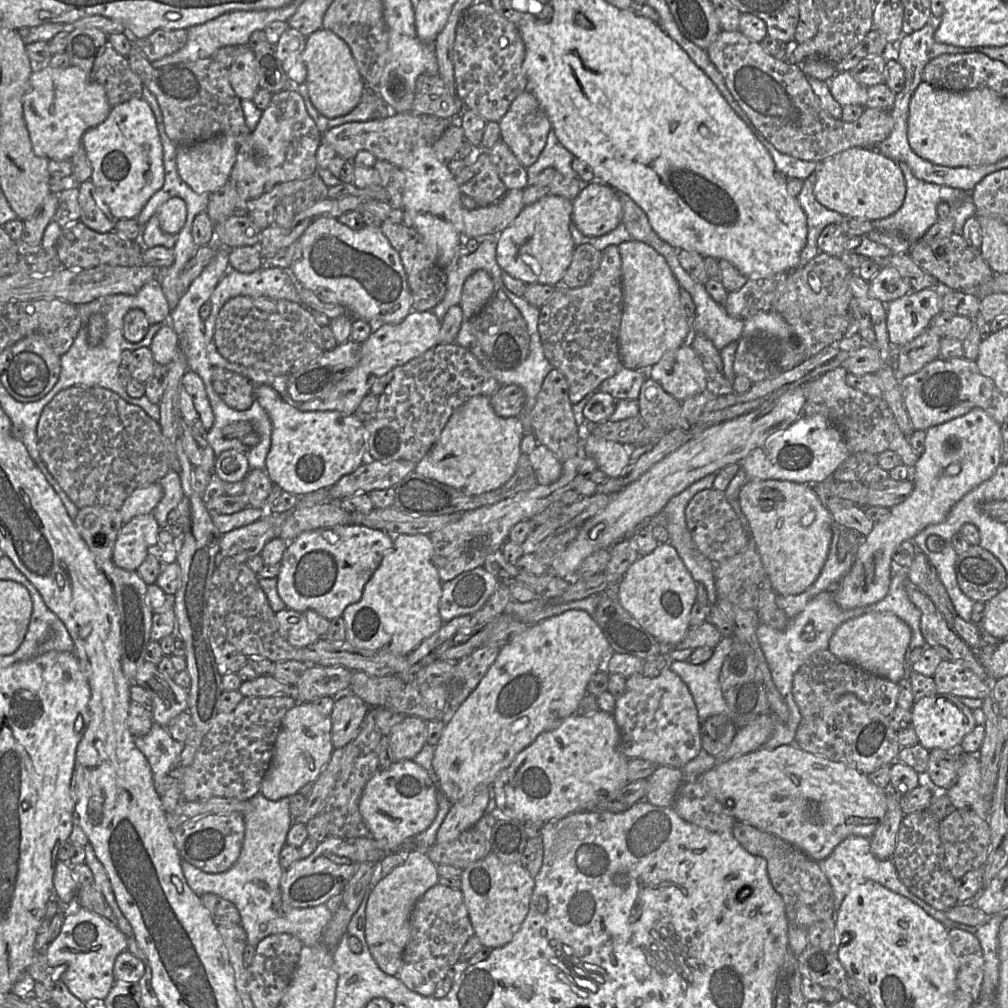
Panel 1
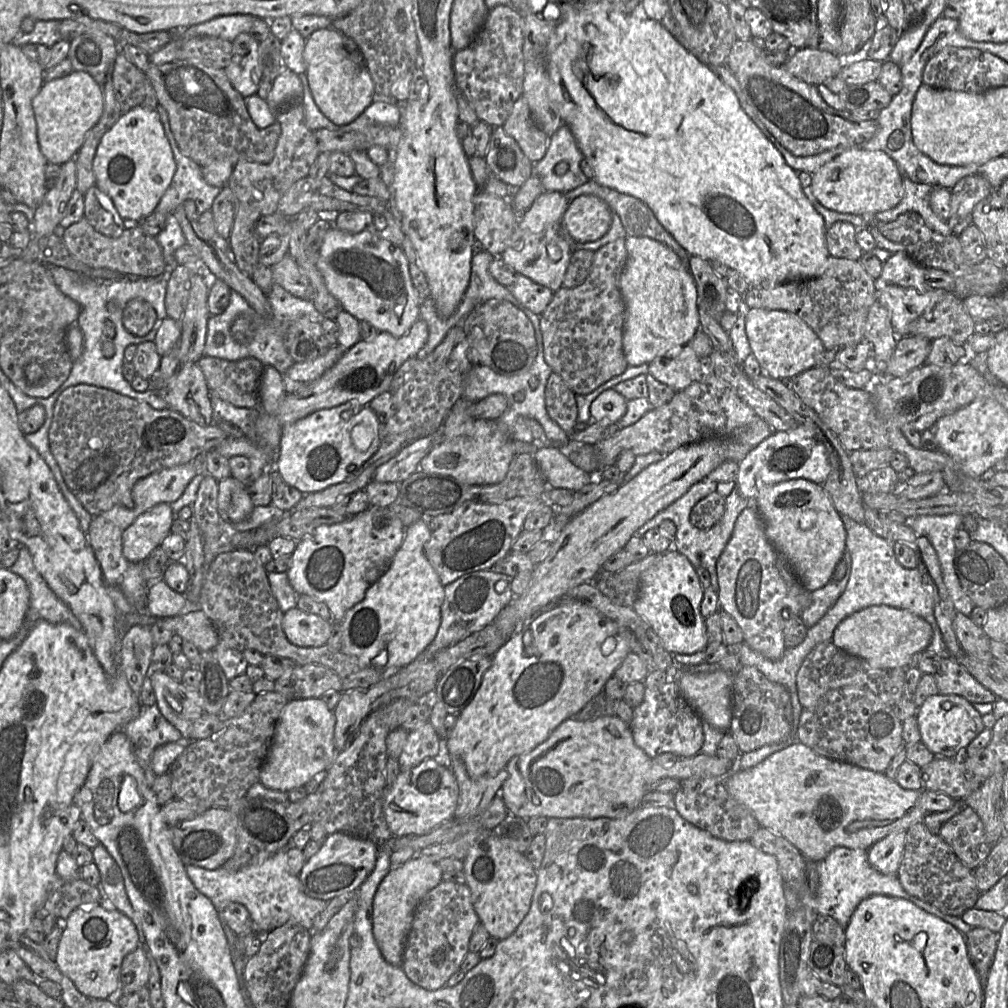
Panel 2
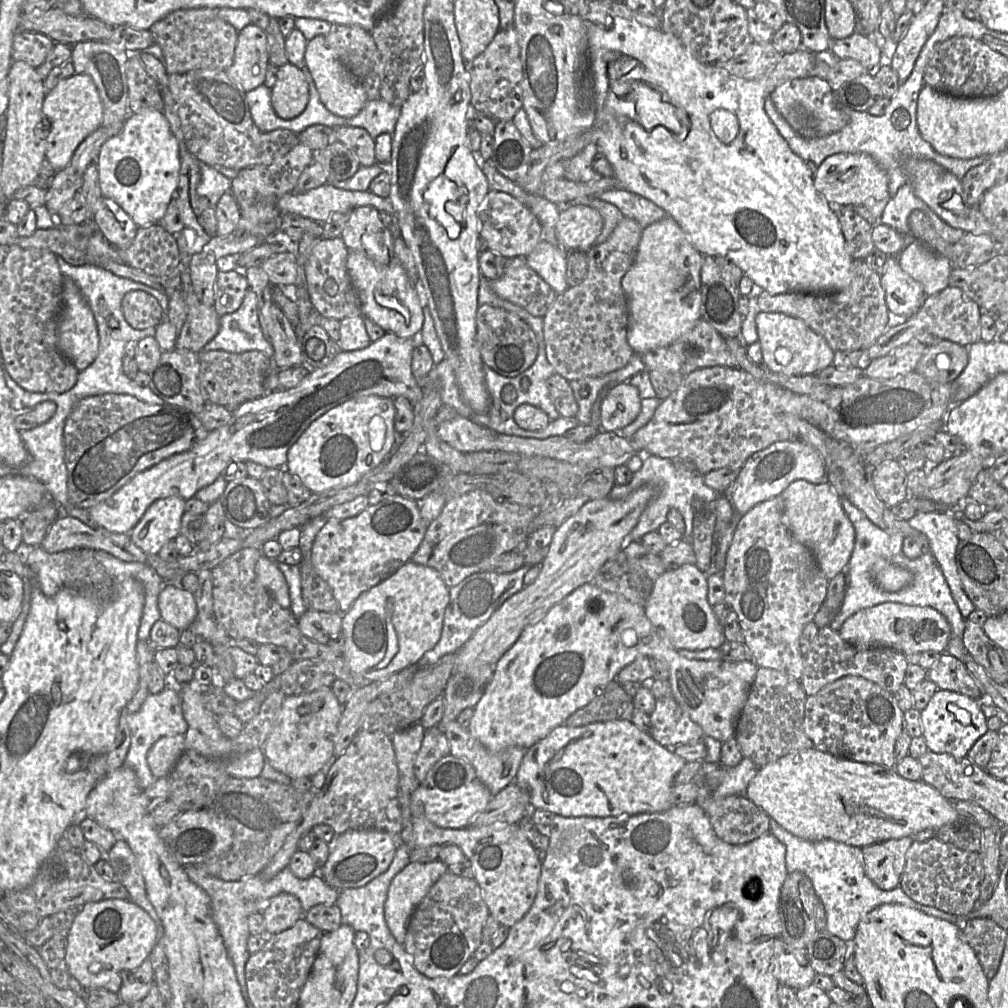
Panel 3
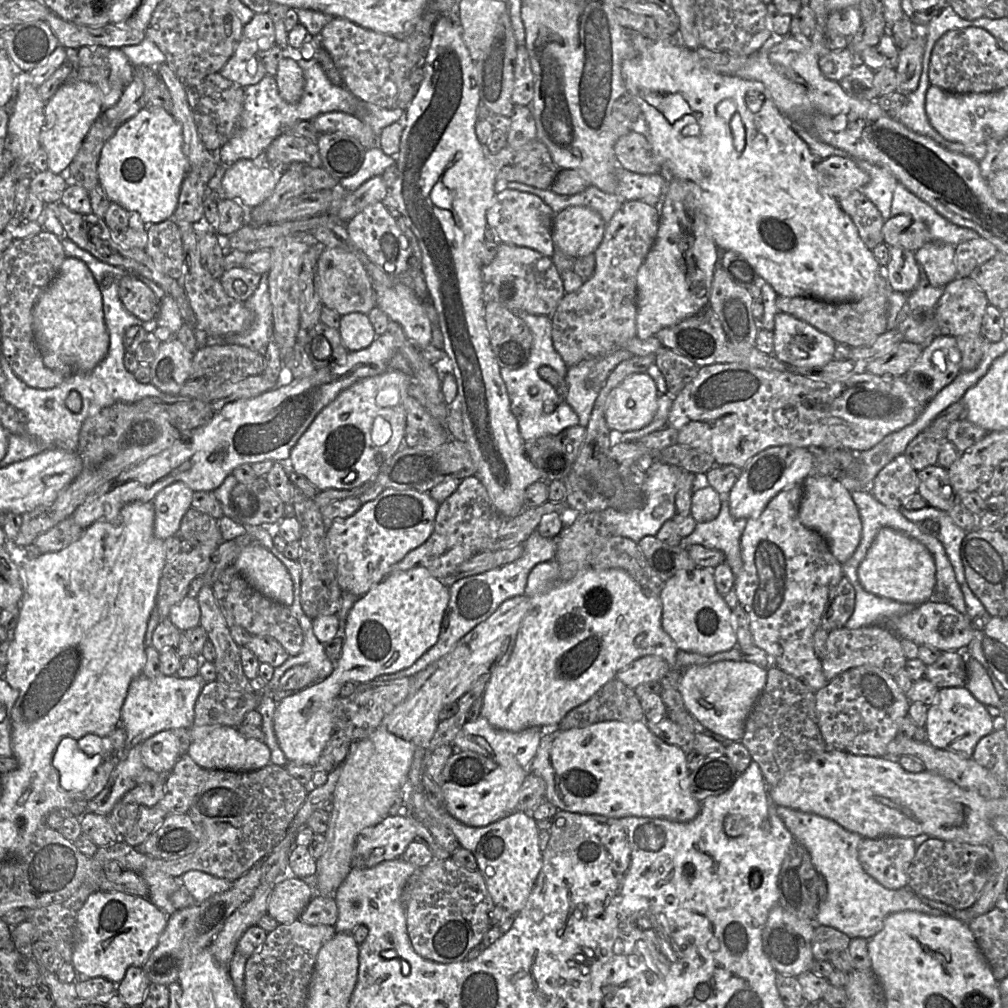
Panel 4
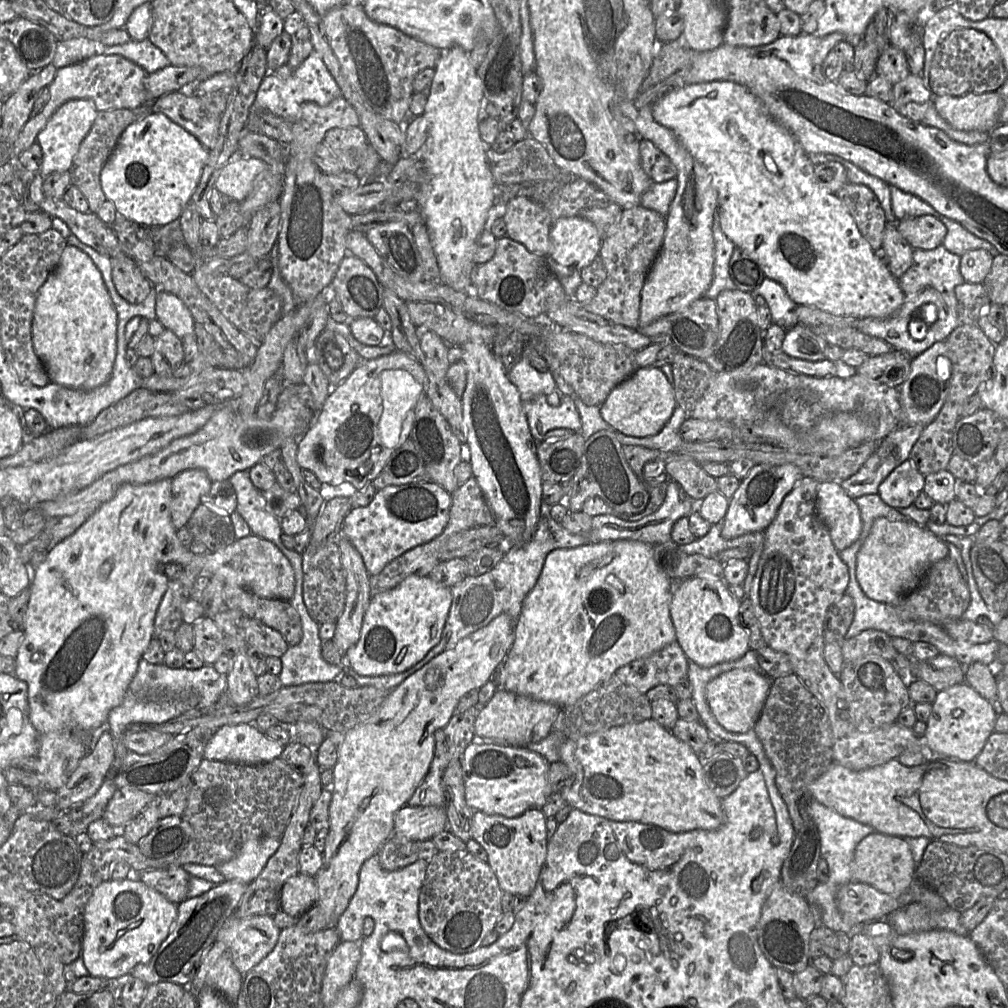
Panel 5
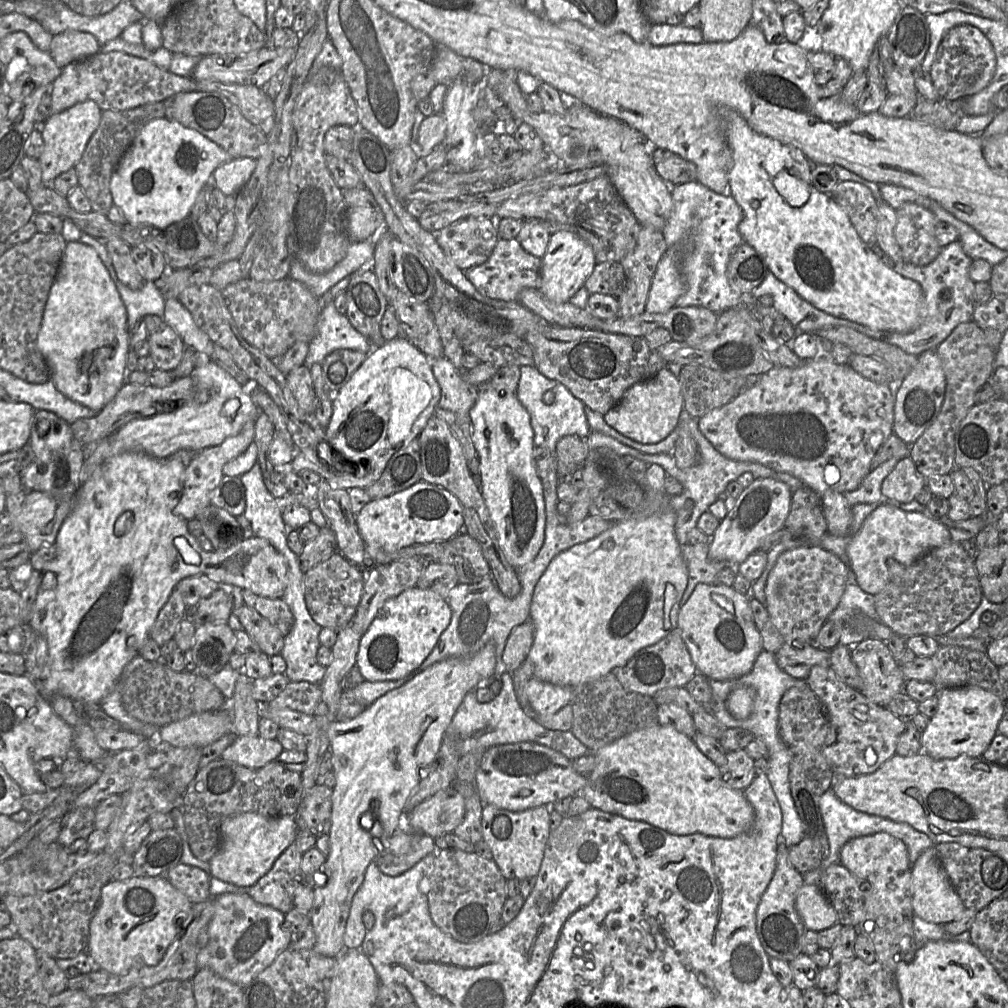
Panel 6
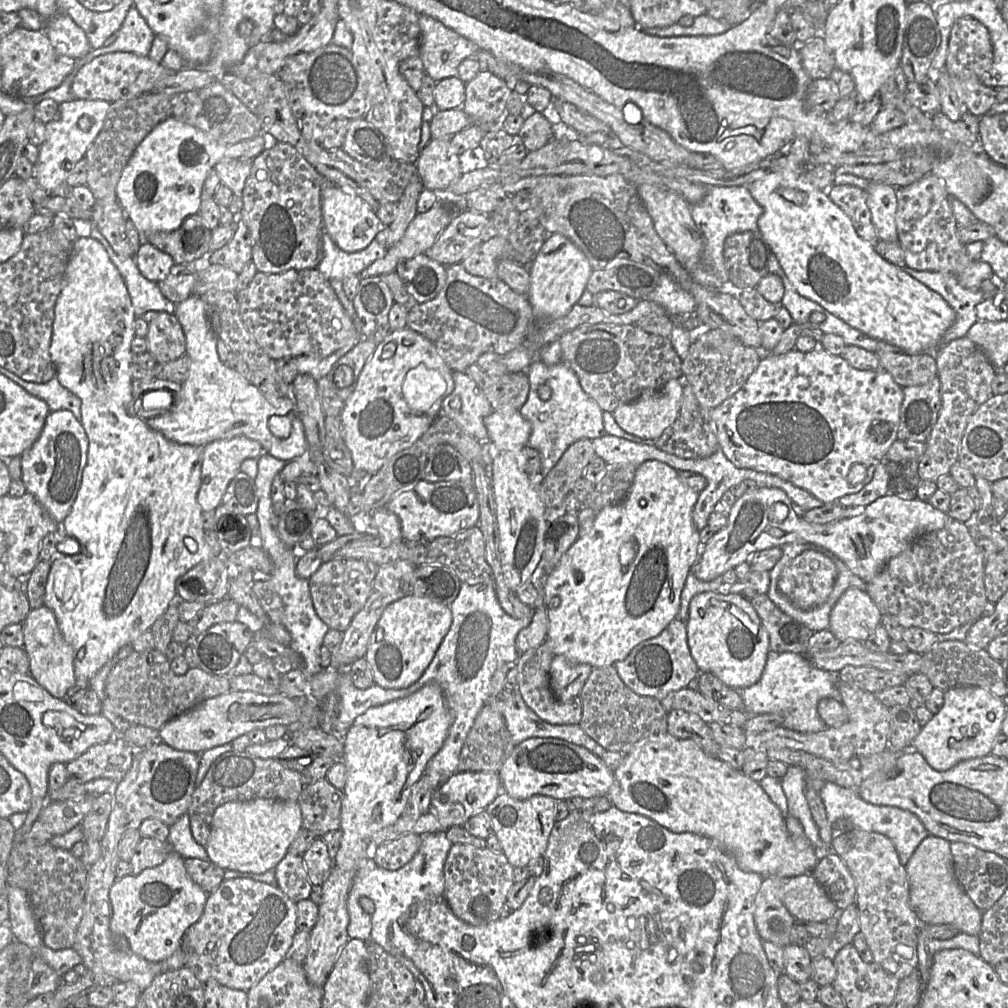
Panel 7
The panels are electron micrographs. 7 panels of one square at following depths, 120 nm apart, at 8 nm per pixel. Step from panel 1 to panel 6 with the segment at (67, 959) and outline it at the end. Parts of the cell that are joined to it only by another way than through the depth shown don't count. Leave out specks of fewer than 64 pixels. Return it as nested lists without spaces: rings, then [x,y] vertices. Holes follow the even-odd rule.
[[[133,875],[123,881],[112,880],[101,889],[99,904],[90,921],[87,954],[99,969],[117,975],[126,974],[134,966],[156,965],[180,932],[192,905],[184,894],[169,883],[165,876]]]

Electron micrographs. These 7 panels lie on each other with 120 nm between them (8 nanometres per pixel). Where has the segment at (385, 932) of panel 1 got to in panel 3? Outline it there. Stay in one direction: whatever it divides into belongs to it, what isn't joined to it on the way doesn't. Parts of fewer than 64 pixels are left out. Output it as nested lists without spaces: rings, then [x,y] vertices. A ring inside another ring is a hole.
[[[440,860],[410,862],[392,880],[384,905],[387,926],[399,944],[404,944],[408,922],[418,904],[448,867]]]

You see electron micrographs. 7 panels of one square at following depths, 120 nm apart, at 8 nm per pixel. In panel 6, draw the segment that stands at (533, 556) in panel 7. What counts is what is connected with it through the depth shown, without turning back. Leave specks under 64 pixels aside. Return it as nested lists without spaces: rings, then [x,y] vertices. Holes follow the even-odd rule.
[[[488,382],[477,386],[477,390],[478,397],[468,417],[479,459],[478,483],[505,558],[519,569],[534,560],[545,539],[545,501],[533,459],[531,417],[516,393],[497,390]]]

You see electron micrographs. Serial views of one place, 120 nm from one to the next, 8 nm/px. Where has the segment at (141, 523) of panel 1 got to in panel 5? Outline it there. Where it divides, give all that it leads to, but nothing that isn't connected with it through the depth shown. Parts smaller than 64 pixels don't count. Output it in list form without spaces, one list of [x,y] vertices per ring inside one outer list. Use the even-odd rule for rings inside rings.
[[[187,469],[177,474],[171,484],[171,521],[175,529],[187,524],[193,511],[200,504],[212,481],[202,469]]]

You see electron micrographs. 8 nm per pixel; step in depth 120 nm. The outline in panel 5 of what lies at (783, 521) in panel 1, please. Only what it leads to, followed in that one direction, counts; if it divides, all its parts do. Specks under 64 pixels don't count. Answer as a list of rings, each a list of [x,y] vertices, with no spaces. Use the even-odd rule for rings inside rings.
[[[821,482],[817,488],[816,512],[827,526],[833,545],[842,551],[854,544],[860,537],[862,521],[860,510],[836,482]]]

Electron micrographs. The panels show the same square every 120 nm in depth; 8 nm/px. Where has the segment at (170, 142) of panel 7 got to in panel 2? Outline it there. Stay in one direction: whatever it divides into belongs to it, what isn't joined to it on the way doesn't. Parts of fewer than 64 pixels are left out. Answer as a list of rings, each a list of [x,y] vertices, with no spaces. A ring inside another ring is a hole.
[[[134,107],[122,113],[102,137],[93,159],[96,187],[107,196],[127,222],[138,223],[153,213],[168,189],[176,162],[156,109]]]

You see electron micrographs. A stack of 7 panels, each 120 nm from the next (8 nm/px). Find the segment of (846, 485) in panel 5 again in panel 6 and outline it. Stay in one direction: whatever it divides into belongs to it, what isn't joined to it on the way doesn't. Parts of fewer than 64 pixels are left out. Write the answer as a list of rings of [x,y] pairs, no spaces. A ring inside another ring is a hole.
[[[891,458],[883,462],[870,471],[856,490],[844,493],[843,495],[849,505],[852,507],[861,503],[872,504],[881,502],[883,499],[881,492],[882,483],[900,460]]]

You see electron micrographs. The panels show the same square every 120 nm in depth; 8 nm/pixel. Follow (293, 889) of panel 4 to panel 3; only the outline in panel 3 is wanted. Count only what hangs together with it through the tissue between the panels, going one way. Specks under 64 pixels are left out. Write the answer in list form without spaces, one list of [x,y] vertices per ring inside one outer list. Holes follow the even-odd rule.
[[[290,893],[273,897],[263,910],[266,936],[272,936],[292,927],[304,916],[299,899]]]

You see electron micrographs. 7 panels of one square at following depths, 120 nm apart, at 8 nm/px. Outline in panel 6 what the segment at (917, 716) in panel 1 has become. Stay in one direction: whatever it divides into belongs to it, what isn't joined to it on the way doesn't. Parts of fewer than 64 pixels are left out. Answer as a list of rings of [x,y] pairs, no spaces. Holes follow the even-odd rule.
[[[956,687],[940,691],[935,715],[921,733],[922,753],[936,760],[961,755],[982,757],[998,733],[997,725],[1005,712],[1001,701],[979,687]]]

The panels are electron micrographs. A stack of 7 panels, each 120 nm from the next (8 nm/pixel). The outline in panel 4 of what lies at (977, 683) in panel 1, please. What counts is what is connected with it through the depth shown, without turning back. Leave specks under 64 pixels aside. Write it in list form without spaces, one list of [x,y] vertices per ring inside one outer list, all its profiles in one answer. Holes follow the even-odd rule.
[[[942,652],[933,664],[926,666],[925,678],[939,689],[966,687],[966,657],[962,652]]]

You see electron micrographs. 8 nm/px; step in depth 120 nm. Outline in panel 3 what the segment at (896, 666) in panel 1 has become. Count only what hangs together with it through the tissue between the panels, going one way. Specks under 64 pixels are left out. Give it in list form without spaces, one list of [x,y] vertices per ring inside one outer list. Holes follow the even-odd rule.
[[[883,603],[862,609],[850,616],[839,630],[846,642],[861,647],[887,647],[904,655],[935,651],[945,653],[951,638],[951,626],[945,616],[931,607]]]

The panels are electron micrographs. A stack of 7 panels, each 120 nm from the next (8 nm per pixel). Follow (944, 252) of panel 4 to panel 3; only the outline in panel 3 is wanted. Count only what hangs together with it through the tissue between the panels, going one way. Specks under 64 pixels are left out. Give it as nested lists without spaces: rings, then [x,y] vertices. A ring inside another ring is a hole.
[[[915,240],[906,244],[897,258],[902,270],[921,284],[927,297],[949,286],[951,260],[923,243]]]

